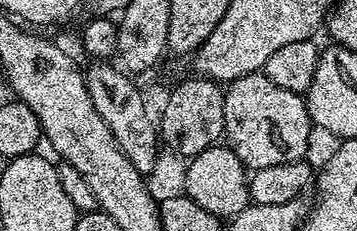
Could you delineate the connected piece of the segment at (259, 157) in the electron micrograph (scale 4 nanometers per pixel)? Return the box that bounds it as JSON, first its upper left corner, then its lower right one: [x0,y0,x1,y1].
[223,71,313,170]

